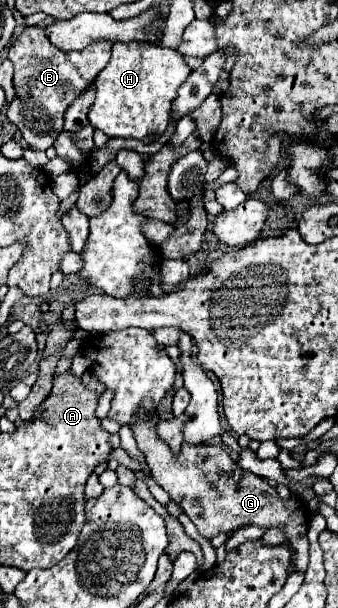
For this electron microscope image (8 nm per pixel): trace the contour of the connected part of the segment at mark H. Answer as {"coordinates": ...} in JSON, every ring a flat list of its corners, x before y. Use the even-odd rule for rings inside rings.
{"coordinates":[[115,42,111,62,101,70,95,80,95,102,89,108,89,122,93,128,101,130,109,138,135,138,145,144,155,142,167,128,171,102,177,96,179,86,187,80,191,68,185,64,185,58,171,48,161,48,159,44,147,42]]}

